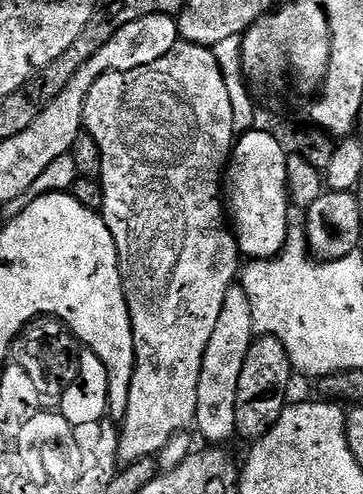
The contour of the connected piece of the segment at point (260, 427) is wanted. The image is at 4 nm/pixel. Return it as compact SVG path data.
M274 336L253 339L246 354L246 366L242 366L242 378L238 378L238 402L236 403L236 430L239 439L255 442L278 422L282 410L289 403L288 387L292 384L294 369L286 354L286 346Z

